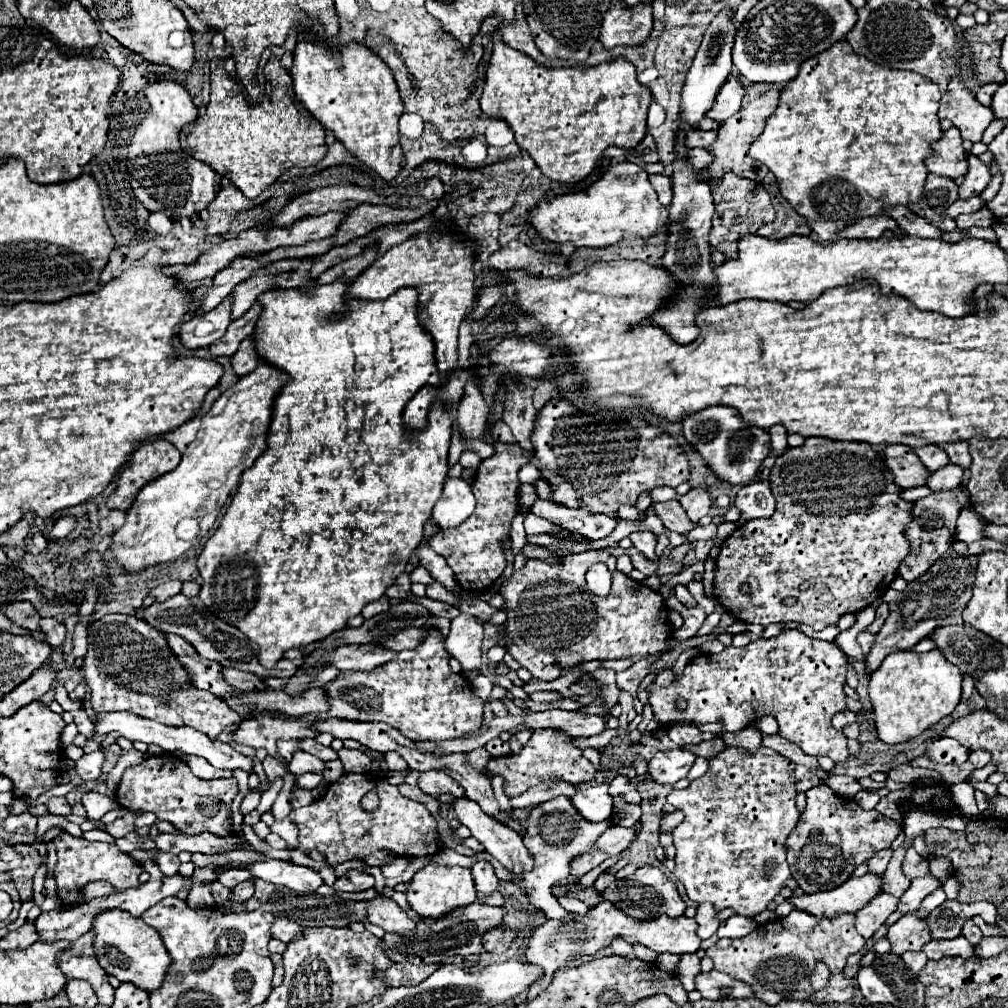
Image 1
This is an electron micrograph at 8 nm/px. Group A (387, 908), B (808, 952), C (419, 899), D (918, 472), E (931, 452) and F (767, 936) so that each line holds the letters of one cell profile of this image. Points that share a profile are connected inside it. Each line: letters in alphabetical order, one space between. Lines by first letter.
A
B F
C
D
E

